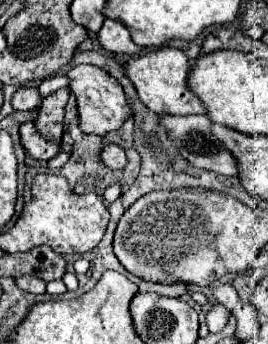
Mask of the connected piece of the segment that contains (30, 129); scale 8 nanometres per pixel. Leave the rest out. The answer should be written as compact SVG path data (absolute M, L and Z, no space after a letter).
M33 121L25 122L19 129L21 146L27 156L35 160L49 160L60 152L59 144L46 141L35 129Z

